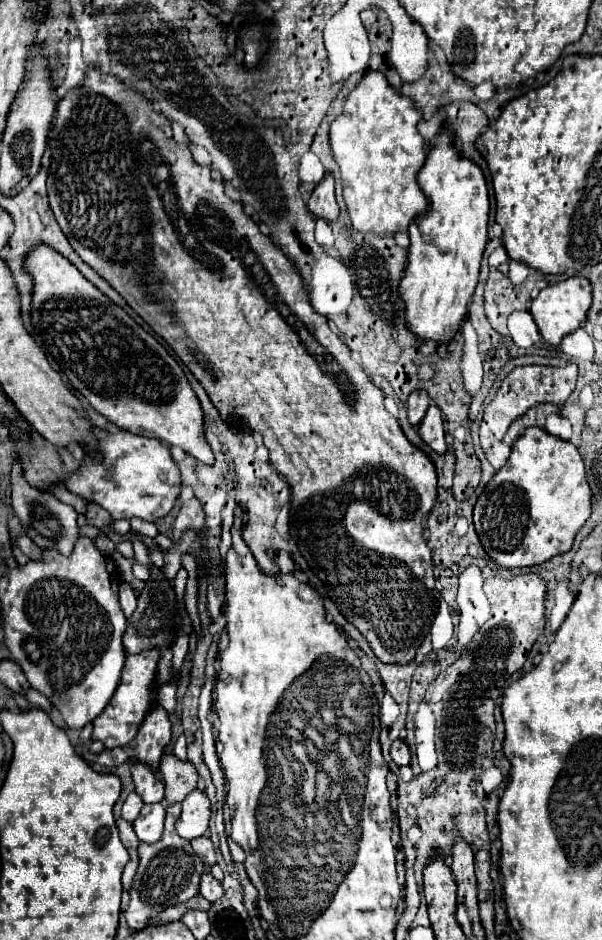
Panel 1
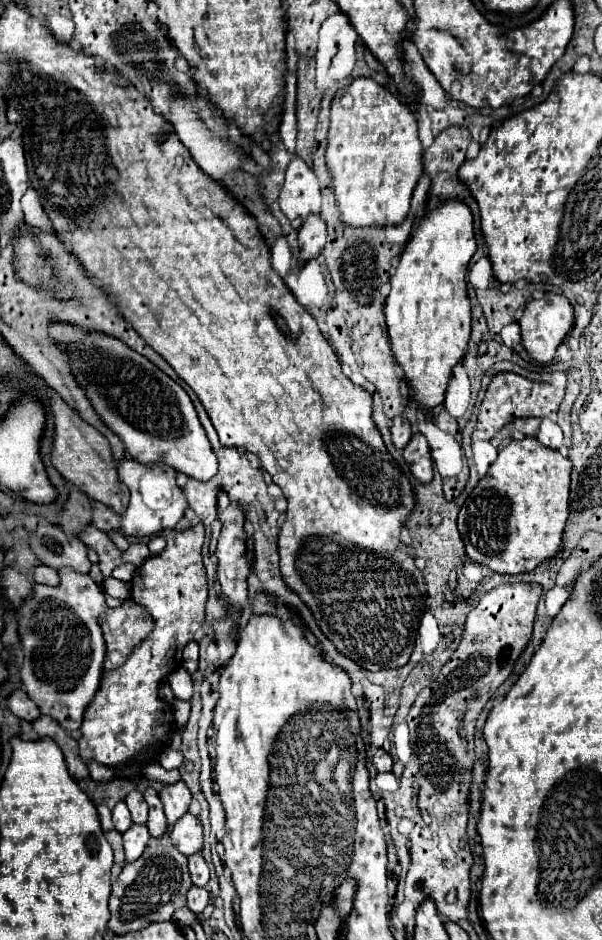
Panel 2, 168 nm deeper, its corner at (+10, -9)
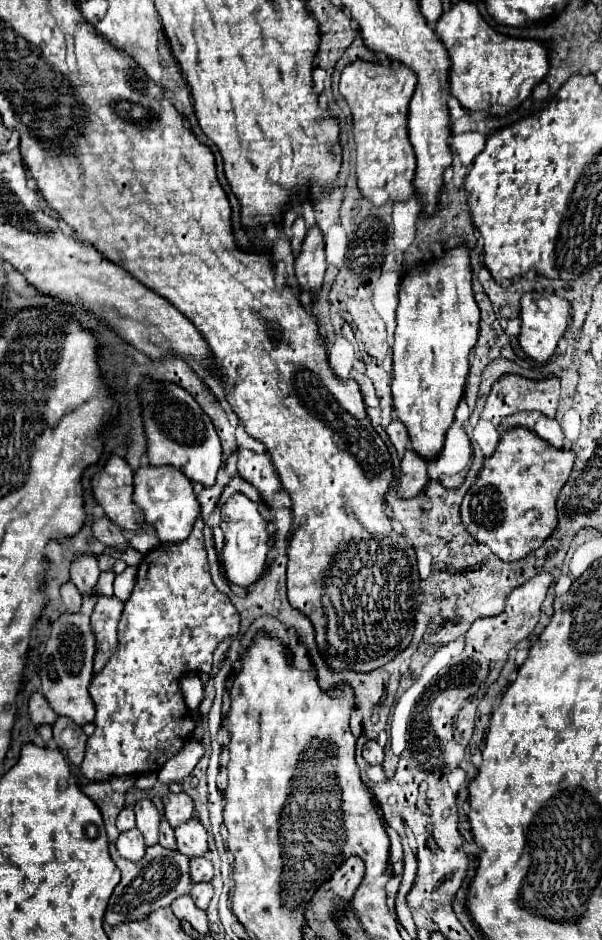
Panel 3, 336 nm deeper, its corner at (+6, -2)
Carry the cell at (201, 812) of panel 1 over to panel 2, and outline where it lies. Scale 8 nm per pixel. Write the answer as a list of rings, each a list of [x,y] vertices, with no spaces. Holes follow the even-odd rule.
[[[187,813],[171,827],[171,841],[187,857],[201,851],[203,847],[203,827],[197,817]]]

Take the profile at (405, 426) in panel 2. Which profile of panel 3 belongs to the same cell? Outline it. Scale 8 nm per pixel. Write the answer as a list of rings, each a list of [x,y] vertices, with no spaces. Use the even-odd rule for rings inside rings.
[[[393,420],[385,430],[387,430],[387,436],[391,438],[393,446],[397,448],[399,456],[403,456],[403,452],[405,452],[407,446],[409,446],[409,434],[407,434],[407,430],[405,430],[405,424],[401,424],[401,420]]]

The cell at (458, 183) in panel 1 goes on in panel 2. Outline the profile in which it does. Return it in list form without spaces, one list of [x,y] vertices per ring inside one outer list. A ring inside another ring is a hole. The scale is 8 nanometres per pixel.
[[[447,201],[443,205],[433,205],[419,219],[417,231],[403,249],[395,275],[391,277],[391,293],[385,303],[387,333],[397,365],[409,385],[409,401],[417,409],[431,413],[435,407],[443,405],[453,367],[465,357],[465,349],[471,335],[471,307],[467,297],[467,265],[477,251],[473,235],[473,217],[467,205],[461,201]]]

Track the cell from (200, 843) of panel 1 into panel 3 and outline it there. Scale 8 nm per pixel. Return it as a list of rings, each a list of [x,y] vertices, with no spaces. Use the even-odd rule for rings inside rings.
[[[191,858],[191,878],[193,882],[211,882],[213,864],[207,858]]]

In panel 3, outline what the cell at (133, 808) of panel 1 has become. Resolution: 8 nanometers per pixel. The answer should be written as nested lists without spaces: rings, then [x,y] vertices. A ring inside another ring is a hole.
[[[131,808],[121,810],[121,814],[117,816],[117,828],[119,828],[119,832],[135,828],[135,812]]]

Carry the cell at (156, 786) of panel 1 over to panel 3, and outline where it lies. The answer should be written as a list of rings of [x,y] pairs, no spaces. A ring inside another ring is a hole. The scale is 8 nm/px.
[[[149,798],[137,800],[133,810],[135,810],[135,816],[137,816],[137,828],[141,830],[141,834],[145,838],[145,844],[147,846],[157,844],[157,838],[159,838],[159,812],[153,806],[153,802]]]

